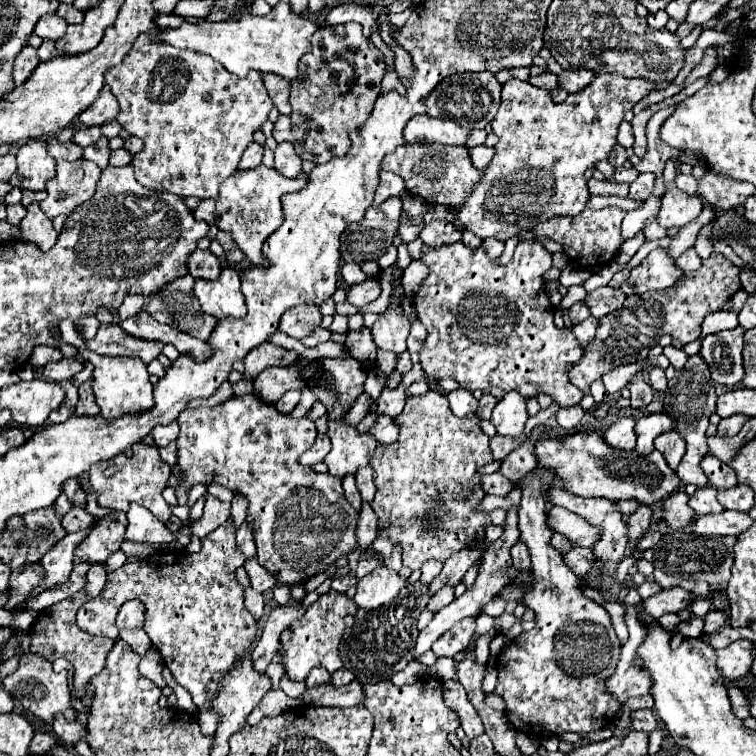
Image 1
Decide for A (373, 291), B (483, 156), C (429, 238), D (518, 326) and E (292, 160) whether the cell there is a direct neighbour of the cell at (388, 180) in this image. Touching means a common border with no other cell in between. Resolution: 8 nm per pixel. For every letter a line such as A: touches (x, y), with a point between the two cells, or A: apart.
A: apart
B: apart
C: apart
D: apart
E: apart

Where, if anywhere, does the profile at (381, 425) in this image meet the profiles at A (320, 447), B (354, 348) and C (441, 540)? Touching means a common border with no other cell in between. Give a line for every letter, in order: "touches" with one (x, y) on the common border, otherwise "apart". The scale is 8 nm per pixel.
A: apart
B: apart
C: touches (397, 436)

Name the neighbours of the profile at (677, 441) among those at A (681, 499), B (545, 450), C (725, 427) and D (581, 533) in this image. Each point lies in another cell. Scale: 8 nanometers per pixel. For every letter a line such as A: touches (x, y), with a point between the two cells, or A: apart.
A: apart
B: touches (665, 458)
C: apart
D: apart

